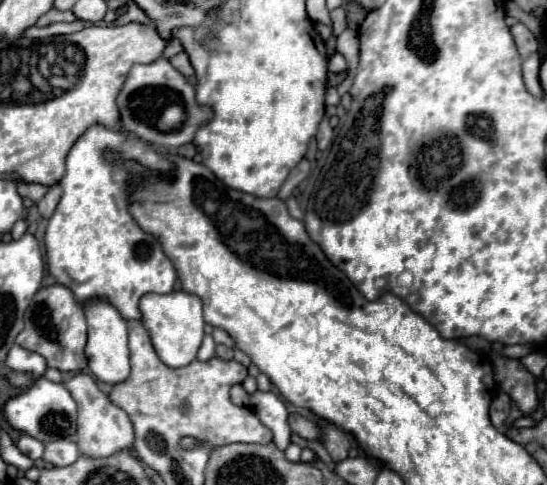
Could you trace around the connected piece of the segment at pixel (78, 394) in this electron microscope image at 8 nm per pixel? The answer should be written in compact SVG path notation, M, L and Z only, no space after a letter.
M76 373L70 379L64 379L62 383L64 383L64 387L68 387L70 395L78 403L78 447L80 447L82 455L108 457L112 453L132 449L134 431L132 431L132 423L130 423L128 415L120 407L112 405L108 395L104 395L98 389L98 385L90 373Z

